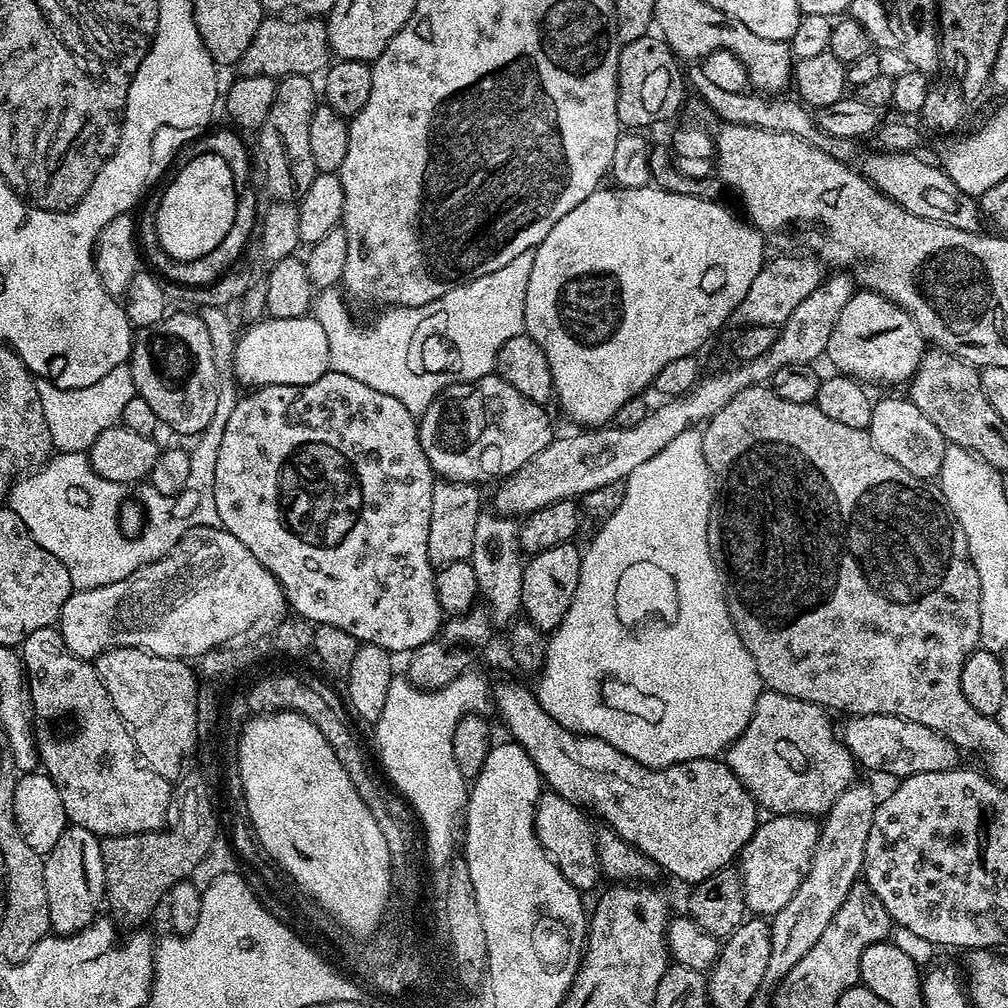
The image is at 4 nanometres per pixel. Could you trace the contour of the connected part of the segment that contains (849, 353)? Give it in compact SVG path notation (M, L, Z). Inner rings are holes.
M860 290L846 302L842 314L838 314L838 322L834 322L826 360L836 367L833 369L837 373L854 380L903 385L918 370L925 351L926 341L906 310L876 292Z

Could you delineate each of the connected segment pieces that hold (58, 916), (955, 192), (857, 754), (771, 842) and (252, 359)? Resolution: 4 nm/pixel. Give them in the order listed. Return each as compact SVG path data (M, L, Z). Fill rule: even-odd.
M69 826L64 829L58 846L43 857L46 902L50 906L50 929L57 936L81 932L97 919L96 912L106 900L104 859L100 849L101 837L90 830Z
M876 150L873 156L864 160L863 175L867 176L885 196L896 204L901 204L910 214L927 220L938 220L958 230L977 231L976 219L981 219L982 212L975 196L967 196L947 176L942 167L935 163L927 164L915 151L901 150L885 152Z
M882 714L853 716L845 721L844 728L842 724L842 739L861 769L869 768L872 772L885 772L888 776L903 778L914 774L945 772L961 763L961 749L942 734L930 730L930 726Z
M775 814L767 817L768 821L757 823L754 834L750 842L746 842L744 849L740 851L738 857L738 871L740 881L744 883L744 903L747 911L752 914L759 914L764 918L775 916L790 898L802 886L802 880L810 870L810 864L814 858L816 843L820 838L821 825L811 816L778 816Z
M309 314L306 316L299 316L298 318L261 318L255 322L247 325L249 328L239 333L236 342L236 378L241 385L251 386L253 389L265 388L271 384L309 384L310 382L318 382L318 378L322 378L329 372L328 363L330 362L330 345L326 343L326 333L322 331L322 326L318 326L316 317Z

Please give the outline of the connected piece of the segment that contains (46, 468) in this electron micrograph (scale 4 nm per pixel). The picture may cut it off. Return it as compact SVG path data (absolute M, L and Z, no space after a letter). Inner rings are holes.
M220 408L220 412L214 412L214 418L210 418L210 426L206 426L206 430L200 433L195 441L196 449L191 449L190 455L190 479L186 482L186 486L176 496L156 496L154 502L156 504L148 504L146 508L146 519L144 529L141 530L139 536L126 536L120 530L120 505L125 499L125 489L118 482L110 482L106 478L102 478L97 472L92 471L92 463L88 461L87 455L84 452L64 453L53 455L48 463L34 472L27 473L12 485L12 489L8 491L6 501L7 507L14 510L14 514L18 514L18 518L22 518L22 522L26 526L26 530L34 538L34 542L38 542L38 546L42 546L42 550L46 550L50 554L54 554L54 558L58 558L58 562L62 562L62 566L66 566L66 570L70 574L70 582L73 589L81 588L97 588L98 586L110 586L110 582L122 582L122 578L130 578L130 574L134 574L134 570L138 570L142 566L146 566L150 562L154 562L158 558L162 558L167 554L184 537L185 532L189 532L192 528L198 526L210 526L211 528L219 525L218 506L214 506L214 466L218 466L218 446L222 446L222 434L226 431L226 422L230 418L228 412L224 412L224 408Z

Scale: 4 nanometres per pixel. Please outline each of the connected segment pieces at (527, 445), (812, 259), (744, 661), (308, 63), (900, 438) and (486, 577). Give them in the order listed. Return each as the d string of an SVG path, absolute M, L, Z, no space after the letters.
M495 374L473 380L471 384L454 384L437 396L434 403L419 417L418 427L422 450L430 462L433 473L437 477L454 482L476 484L480 480L507 478L518 471L530 458L542 454L546 446L554 438L552 420L548 417L549 409L543 404L527 400L510 382L506 382Z
M776 254L769 259L764 269L754 278L750 290L746 290L746 298L736 308L735 319L744 326L755 326L758 328L776 328L783 326L794 314L802 301L819 286L822 273L821 261L811 254Z
M688 428L682 434L678 434L678 438L674 438L670 442L670 446L666 446L666 450L658 450L658 454L654 454L654 458L650 458L650 462L642 462L642 466L638 466L638 470L634 470L628 475L624 486L624 495L620 498L618 510L614 510L614 514L605 523L599 525L595 529L592 541L588 544L588 549L583 549L580 557L580 577L578 578L578 590L574 594L574 602L570 602L570 610L566 610L566 618L562 618L560 625L551 633L548 641L548 653L544 659L544 667L539 673L540 681L536 684L536 692L534 691L534 699L542 706L542 710L546 710L546 714L550 714L550 718L554 718L562 726L566 726L572 732L579 732L582 736L596 736L602 742L610 742L610 746L614 746L618 750L622 750L630 758L634 758L636 762L646 766L647 768L669 768L675 764L688 764L692 760L710 760L719 757L721 753L728 749L746 730L746 726L750 722L750 718L754 714L754 706L758 702L762 691L762 681L756 667L754 666L754 658L750 658L750 654L746 650L746 646L742 646L742 642L738 638L738 630L734 630L734 622L728 613L728 600L724 597L724 581L721 565L718 563L715 555L708 545L708 521L714 507L714 481L712 479L712 471L706 466L706 458L704 457L704 437L696 428Z
M268 14L258 26L258 34L254 34L254 42L246 46L246 54L242 54L238 65L240 76L271 76L283 78L285 76L315 77L329 67L332 47L328 45L328 26L323 19L312 14L297 15L297 20L291 20L288 14Z
M888 396L885 400L877 399L873 403L867 431L874 438L878 450L886 454L886 458L894 458L902 470L910 470L910 474L931 481L940 474L946 447L945 438L938 426L934 426L934 422L930 422L930 418L926 418L926 414L922 414L922 410L918 410L912 400L900 396Z
M481 514L478 526L474 526L474 550L471 563L474 566L474 578L478 578L480 596L489 612L493 625L508 626L522 612L522 574L525 561L522 557L520 530L515 520L508 514Z

